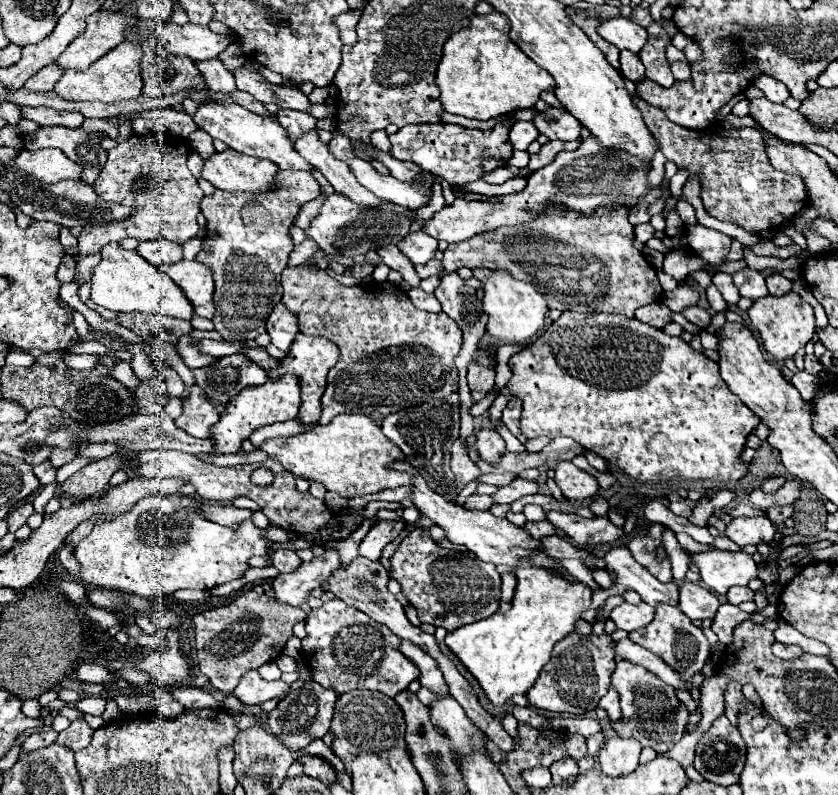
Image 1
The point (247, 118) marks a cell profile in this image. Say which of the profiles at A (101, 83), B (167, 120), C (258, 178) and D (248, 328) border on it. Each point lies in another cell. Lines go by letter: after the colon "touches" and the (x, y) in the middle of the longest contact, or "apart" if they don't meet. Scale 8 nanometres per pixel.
A: apart
B: touches (194, 122)
C: touches (256, 157)
D: touches (295, 170)

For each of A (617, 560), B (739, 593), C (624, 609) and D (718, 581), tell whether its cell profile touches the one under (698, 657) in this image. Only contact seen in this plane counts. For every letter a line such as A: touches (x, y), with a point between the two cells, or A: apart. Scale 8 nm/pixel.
A: touches (665, 603)
B: apart
C: touches (647, 623)
D: apart

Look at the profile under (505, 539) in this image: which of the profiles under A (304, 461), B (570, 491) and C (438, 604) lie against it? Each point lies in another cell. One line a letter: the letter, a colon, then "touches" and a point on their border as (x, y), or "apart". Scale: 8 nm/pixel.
A: touches (403, 470)
B: apart
C: touches (480, 559)

